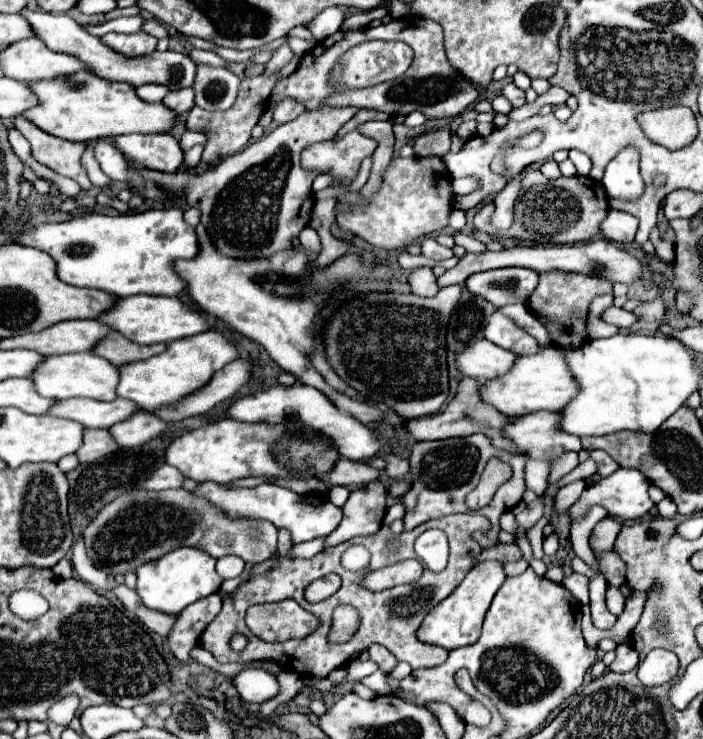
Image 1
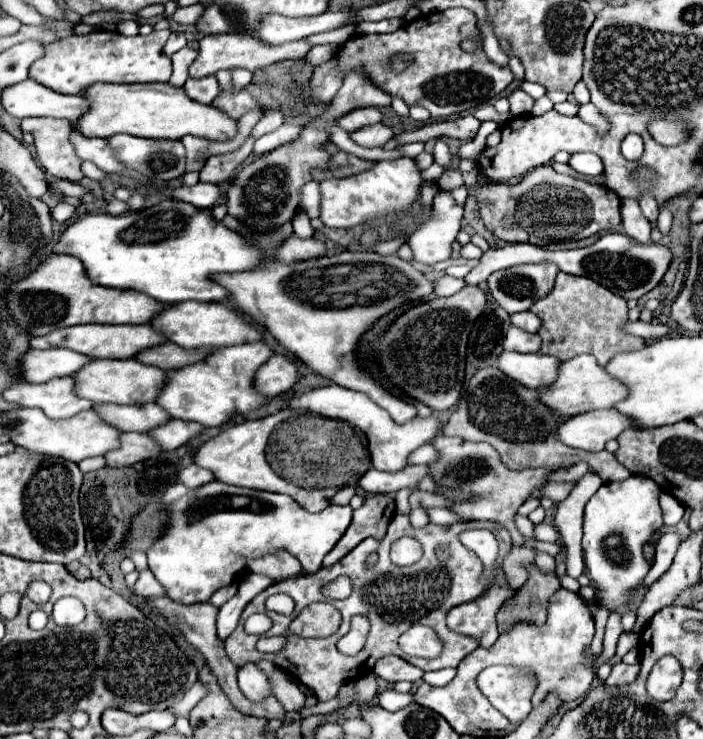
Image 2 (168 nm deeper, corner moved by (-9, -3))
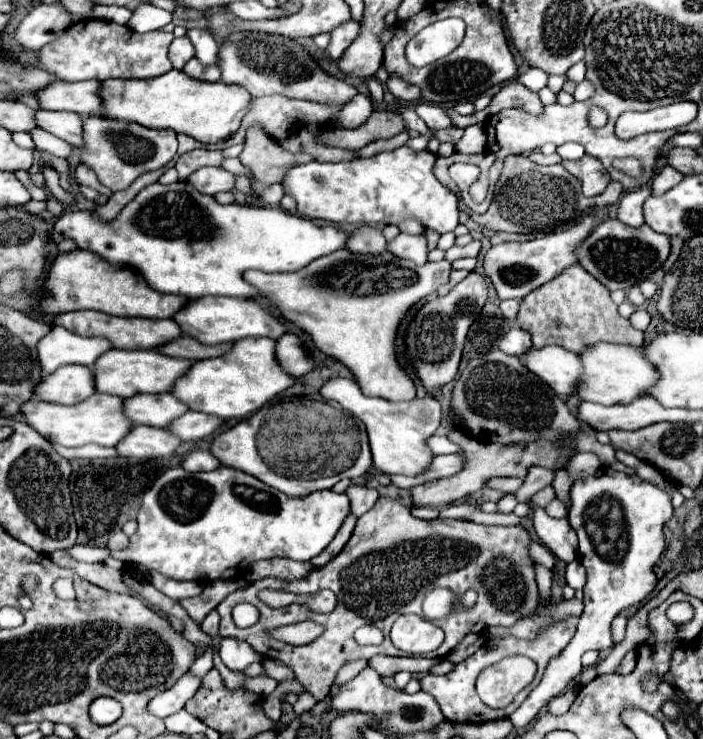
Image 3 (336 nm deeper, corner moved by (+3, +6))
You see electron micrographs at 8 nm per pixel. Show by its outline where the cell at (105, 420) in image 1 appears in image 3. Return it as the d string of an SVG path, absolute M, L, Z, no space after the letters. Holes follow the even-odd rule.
M172 393L140 395L126 401L128 401L128 417L132 417L134 425L168 427L174 419L182 417L188 411L188 405L176 399Z

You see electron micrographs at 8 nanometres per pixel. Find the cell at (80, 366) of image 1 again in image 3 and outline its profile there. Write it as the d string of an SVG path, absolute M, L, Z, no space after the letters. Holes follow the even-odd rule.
M110 349L96 361L96 391L112 393L118 397L134 397L138 393L166 393L172 391L178 377L182 377L194 361L168 357L160 351L124 351L124 349Z

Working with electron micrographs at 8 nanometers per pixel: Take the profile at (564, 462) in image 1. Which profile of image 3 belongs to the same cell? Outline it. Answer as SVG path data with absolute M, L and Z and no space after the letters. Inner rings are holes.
M532 541L532 545L530 545L530 553L532 553L532 557L534 557L534 561L536 563L540 563L540 565L544 565L546 569L554 569L554 565L556 565L556 557L544 547L544 545L540 545L538 541Z

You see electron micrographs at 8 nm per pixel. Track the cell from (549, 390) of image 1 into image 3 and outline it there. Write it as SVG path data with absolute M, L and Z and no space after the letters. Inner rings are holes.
M598 343L596 347L584 349L580 355L584 361L584 377L580 381L578 397L582 401L594 401L604 405L630 403L642 397L658 379L658 369L646 359L644 347L620 345L620 343Z

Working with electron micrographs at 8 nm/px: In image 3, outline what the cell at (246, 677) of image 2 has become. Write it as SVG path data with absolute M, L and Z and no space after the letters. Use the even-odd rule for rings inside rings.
M230 637L220 639L218 655L220 655L222 663L224 663L228 669L232 669L232 671L244 671L250 663L262 661L260 653L256 653L256 651L252 649L252 645L248 645L246 641L230 639Z

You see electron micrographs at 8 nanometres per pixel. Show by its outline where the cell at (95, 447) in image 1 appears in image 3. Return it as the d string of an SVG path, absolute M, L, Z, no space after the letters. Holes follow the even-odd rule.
M136 425L132 433L120 441L118 455L122 457L138 457L138 459L156 459L156 457L170 457L178 445L180 437L170 433L168 429L160 427L146 427L146 425Z

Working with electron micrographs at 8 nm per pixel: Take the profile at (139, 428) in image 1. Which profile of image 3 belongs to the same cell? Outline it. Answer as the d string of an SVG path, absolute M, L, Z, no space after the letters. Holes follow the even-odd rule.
M188 411L184 417L178 417L168 431L174 431L182 441L196 441L212 435L216 429L220 429L226 421L214 415L206 415L200 411Z

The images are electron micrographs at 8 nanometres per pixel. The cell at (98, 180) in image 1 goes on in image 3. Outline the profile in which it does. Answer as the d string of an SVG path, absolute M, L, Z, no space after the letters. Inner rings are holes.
M40 127L32 129L30 135L32 135L32 139L34 139L34 143L36 143L36 147L40 151L46 151L46 153L52 153L52 155L64 157L64 159L70 155L70 145L66 141L58 139L56 135L52 135L52 133L48 133L48 131L40 129Z

